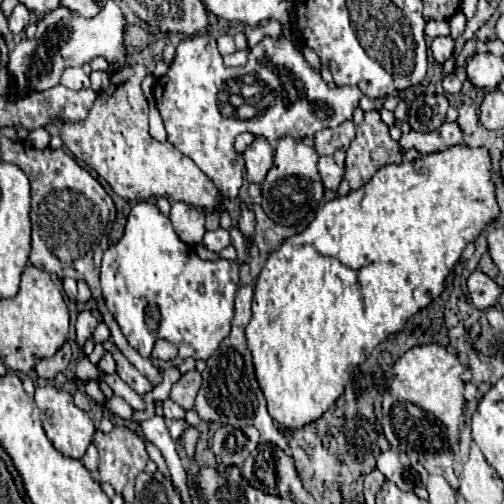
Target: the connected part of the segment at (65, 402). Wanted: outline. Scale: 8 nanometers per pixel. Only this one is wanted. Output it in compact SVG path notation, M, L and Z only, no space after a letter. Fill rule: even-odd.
M36 386L34 402L40 408L44 432L50 438L50 442L54 444L54 448L68 458L80 460L92 442L92 434L94 434L92 418L72 402L72 396L68 392L62 392L54 386Z

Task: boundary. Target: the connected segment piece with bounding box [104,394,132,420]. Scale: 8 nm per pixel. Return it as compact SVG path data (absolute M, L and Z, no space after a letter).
M116 394L108 396L108 398L104 400L104 406L106 406L110 412L118 414L120 418L124 418L124 420L130 420L130 418L132 418L132 408L130 408L120 396L116 396Z

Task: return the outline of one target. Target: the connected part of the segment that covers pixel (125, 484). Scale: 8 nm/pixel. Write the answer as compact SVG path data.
M114 426L112 432L108 432L108 434L96 430L94 446L100 452L100 466L98 466L100 482L110 482L114 486L114 490L124 496L126 502L132 502L134 480L146 468L146 462L148 462L148 452L146 452L144 438L128 426Z

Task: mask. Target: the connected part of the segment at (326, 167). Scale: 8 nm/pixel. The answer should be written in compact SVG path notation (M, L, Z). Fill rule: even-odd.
M320 156L320 162L318 162L318 170L320 170L320 176L322 176L322 184L326 190L338 190L342 178L344 178L344 170L336 166L336 162L332 160L332 156Z

